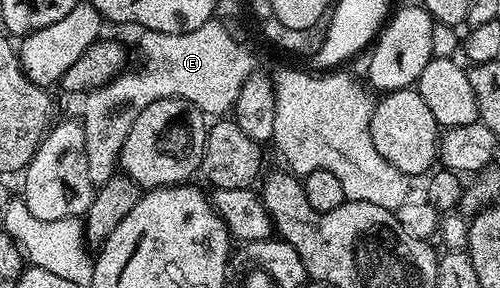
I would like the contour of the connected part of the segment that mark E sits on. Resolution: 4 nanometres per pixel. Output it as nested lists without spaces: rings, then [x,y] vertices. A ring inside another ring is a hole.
[[[214,19],[203,23],[203,27],[195,27],[195,31],[186,33],[160,33],[145,31],[141,37],[141,62],[137,69],[122,71],[105,85],[92,89],[84,94],[85,102],[81,105],[79,120],[85,136],[87,151],[87,175],[91,175],[91,183],[96,187],[107,183],[107,179],[115,176],[118,170],[119,150],[127,139],[135,119],[146,107],[151,107],[159,99],[178,97],[206,115],[225,115],[230,112],[246,79],[255,72],[253,57],[224,29],[220,20]]]

